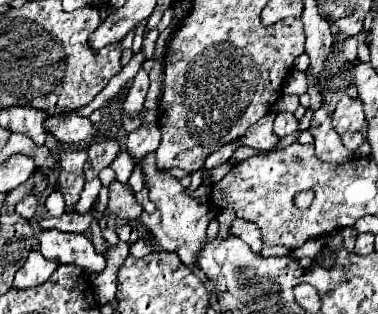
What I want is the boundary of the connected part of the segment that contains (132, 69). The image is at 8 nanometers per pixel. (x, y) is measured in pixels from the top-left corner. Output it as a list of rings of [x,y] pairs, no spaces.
[[[142,52],[134,54],[134,58],[132,58],[114,78],[110,78],[110,82],[104,86],[104,90],[102,90],[88,106],[76,110],[76,113],[80,116],[89,117],[94,110],[102,108],[108,100],[116,98],[116,96],[122,92],[122,88],[138,74],[138,70],[142,68],[142,62],[144,62],[144,54],[142,54]]]

